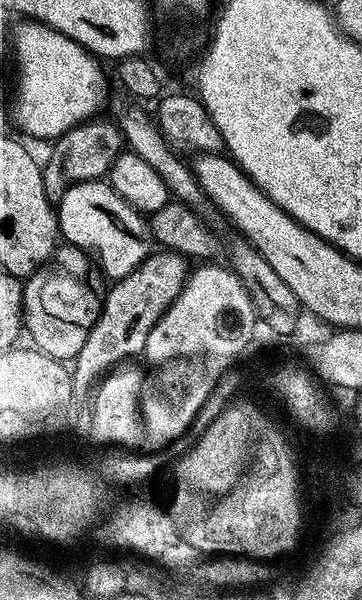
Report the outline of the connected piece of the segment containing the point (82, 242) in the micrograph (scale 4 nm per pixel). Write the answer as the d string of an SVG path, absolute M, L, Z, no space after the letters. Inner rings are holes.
M107 180L72 184L58 202L59 232L69 246L87 251L111 279L130 275L148 258L150 231L145 218ZM96 256L96 259L95 259Z

